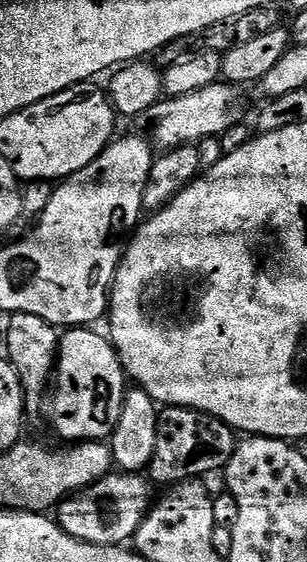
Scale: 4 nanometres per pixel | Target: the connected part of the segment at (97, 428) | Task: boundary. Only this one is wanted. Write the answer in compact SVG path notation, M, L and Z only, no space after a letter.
M71 327L66 330L59 338L59 355L57 358L57 372L53 377L53 393L55 389L55 398L51 401L51 421L55 424L55 429L64 437L64 442L78 443L81 441L102 441L110 438L115 432L117 423L121 419L121 411L123 410L123 399L125 396L125 388L123 389L123 381L125 382L125 374L123 372L123 364L119 361L119 354L115 351L115 346L111 344L106 336L103 337L91 327Z

